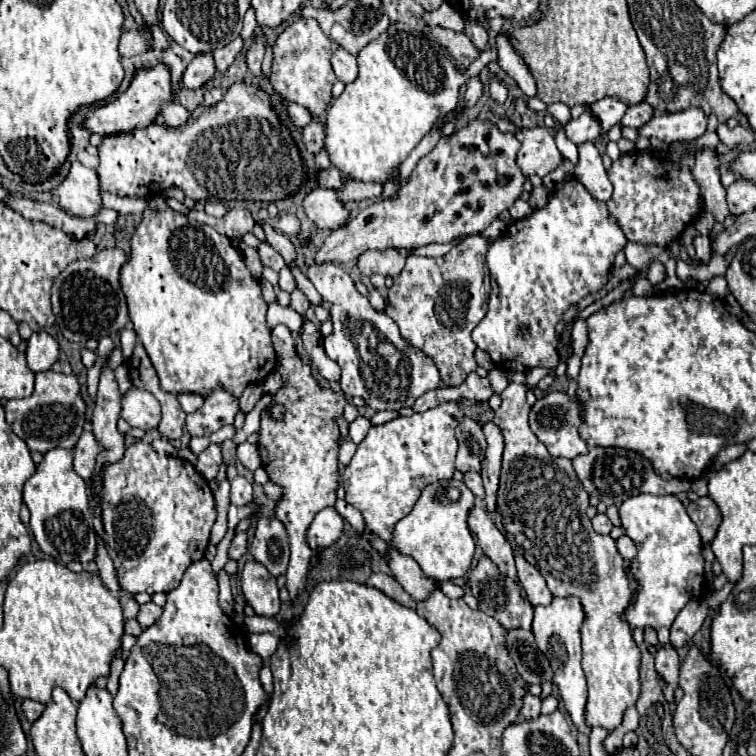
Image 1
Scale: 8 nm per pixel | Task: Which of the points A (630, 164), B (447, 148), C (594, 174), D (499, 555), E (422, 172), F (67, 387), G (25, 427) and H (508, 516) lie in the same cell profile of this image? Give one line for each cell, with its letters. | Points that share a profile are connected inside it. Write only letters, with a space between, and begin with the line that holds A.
A
B E
C
D
F G
H

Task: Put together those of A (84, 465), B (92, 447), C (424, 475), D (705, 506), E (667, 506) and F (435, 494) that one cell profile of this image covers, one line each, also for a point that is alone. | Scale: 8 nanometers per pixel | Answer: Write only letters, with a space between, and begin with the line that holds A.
A B
C
D
E
F

